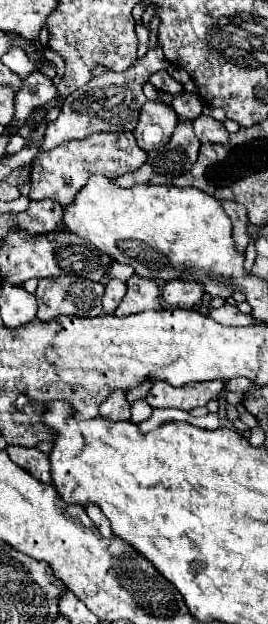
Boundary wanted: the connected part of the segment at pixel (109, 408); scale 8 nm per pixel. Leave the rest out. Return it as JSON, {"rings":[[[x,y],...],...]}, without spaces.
{"rings":[[[112,393],[112,397],[100,405],[100,417],[110,421],[128,421],[130,405],[124,401],[124,393]]]}

